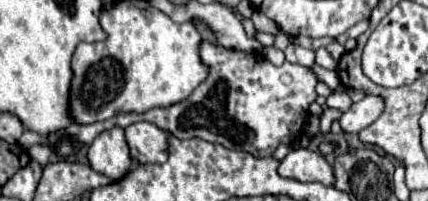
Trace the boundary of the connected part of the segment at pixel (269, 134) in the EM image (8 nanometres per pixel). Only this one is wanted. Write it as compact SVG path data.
M203 42L201 60L209 66L209 76L203 80L193 94L169 108L155 108L143 114L117 114L103 122L93 122L91 126L73 124L65 130L71 138L91 144L97 134L111 130L115 126L127 128L133 122L153 122L159 128L167 130L175 138L201 138L213 144L221 144L229 150L243 150L255 158L269 158L279 144L293 146L301 136L305 122L309 118L309 104L317 98L317 74L313 68L285 62L273 66L265 58L253 62L253 54L227 50L219 44Z

